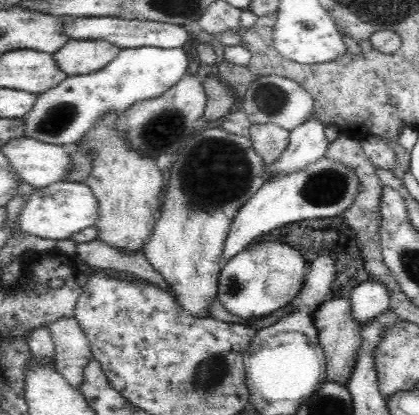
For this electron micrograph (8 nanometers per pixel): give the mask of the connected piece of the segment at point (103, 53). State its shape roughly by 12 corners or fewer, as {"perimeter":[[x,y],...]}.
{"perimeter":[[75,39],[54,58],[68,76],[103,69],[121,51],[104,39]]}

